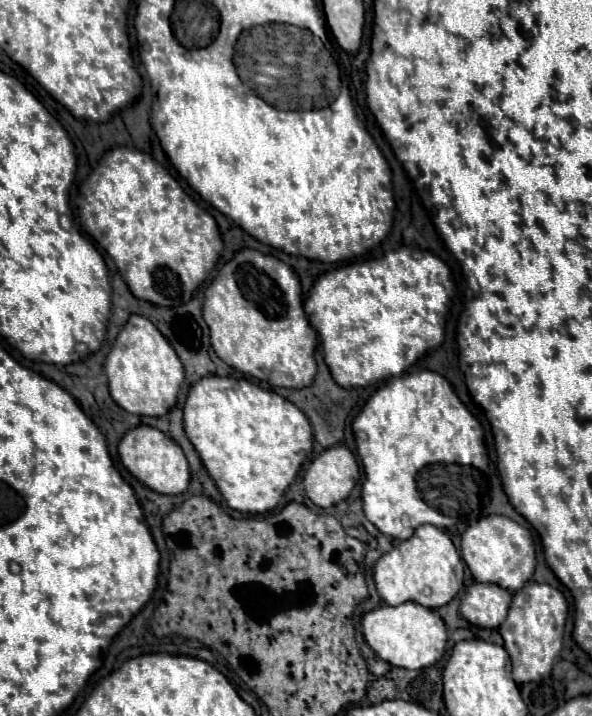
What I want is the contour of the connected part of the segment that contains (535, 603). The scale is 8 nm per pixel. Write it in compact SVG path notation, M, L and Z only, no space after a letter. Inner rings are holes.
M529 581L521 591L513 595L513 603L509 607L507 619L499 627L505 651L509 653L513 661L513 679L521 683L537 681L543 675L547 675L563 647L563 627L567 619L567 603L559 589L547 585Z

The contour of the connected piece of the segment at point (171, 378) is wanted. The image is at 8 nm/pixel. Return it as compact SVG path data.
M131 315L107 355L105 375L109 379L111 397L117 405L135 415L159 417L175 405L179 387L185 379L185 369L159 329L147 317Z

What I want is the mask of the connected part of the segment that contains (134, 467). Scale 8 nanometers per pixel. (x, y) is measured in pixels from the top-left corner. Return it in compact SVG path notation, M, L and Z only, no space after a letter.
M137 425L129 433L125 433L125 437L119 441L119 457L133 477L137 477L141 483L157 493L177 495L183 493L189 485L189 465L183 449L155 427Z

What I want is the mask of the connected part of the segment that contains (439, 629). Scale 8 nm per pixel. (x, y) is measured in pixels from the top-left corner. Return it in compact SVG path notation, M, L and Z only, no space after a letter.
M407 601L397 607L393 605L379 605L377 609L369 611L363 617L363 635L369 647L387 663L393 663L395 667L405 669L421 669L435 665L447 645L447 627L443 619L437 615L437 611L427 609L419 603Z

